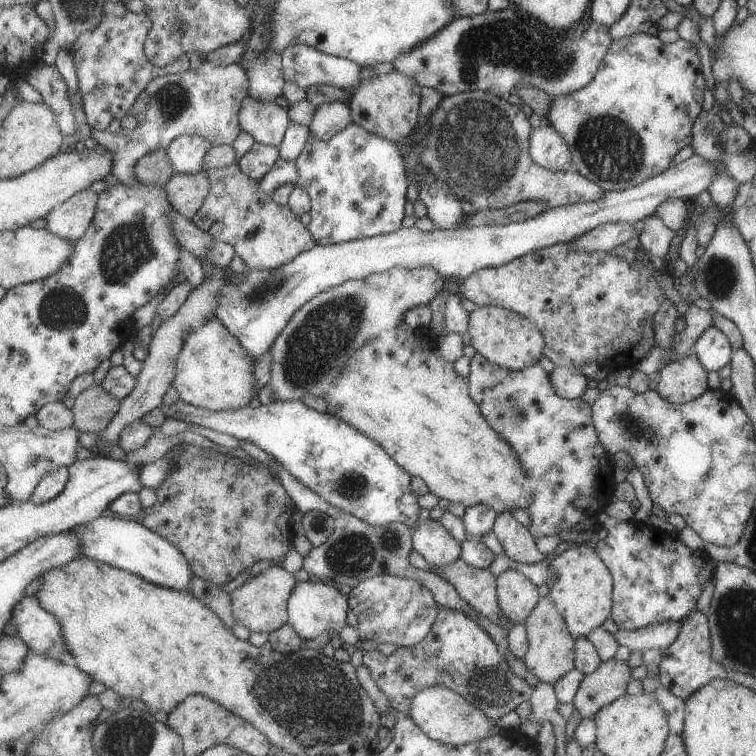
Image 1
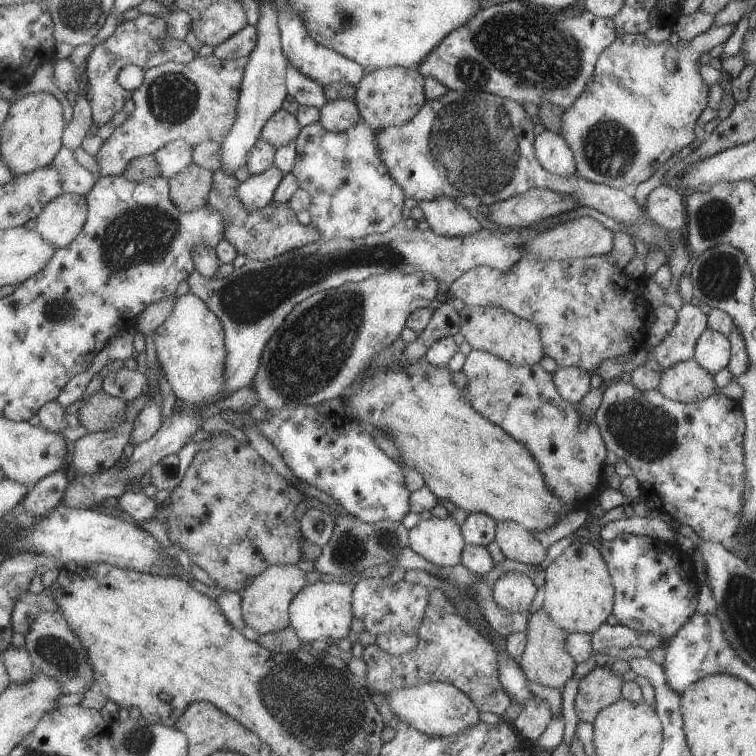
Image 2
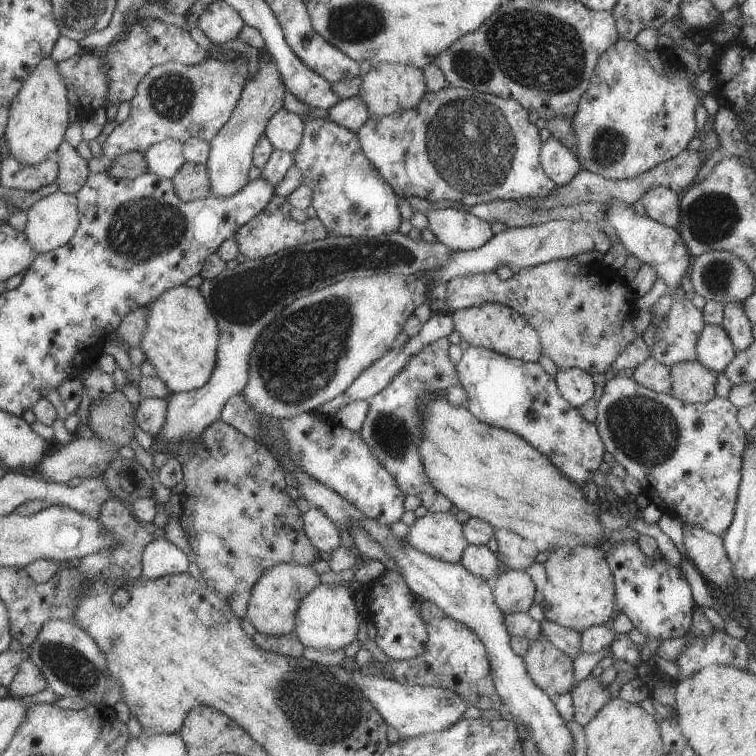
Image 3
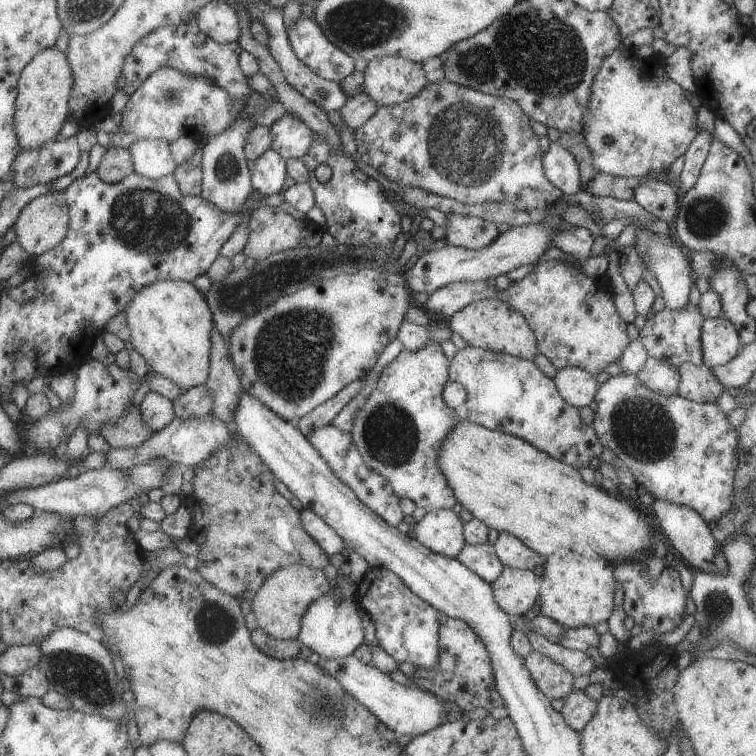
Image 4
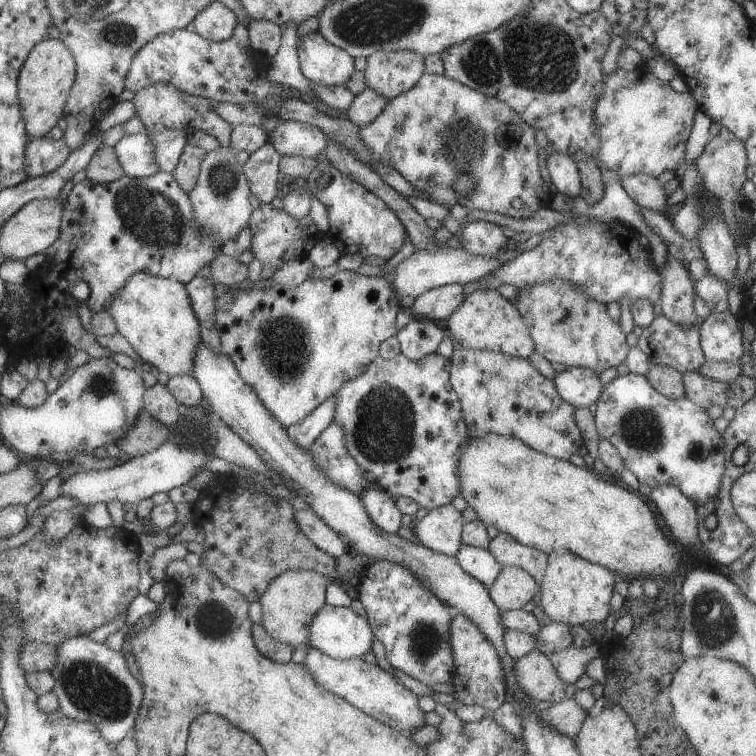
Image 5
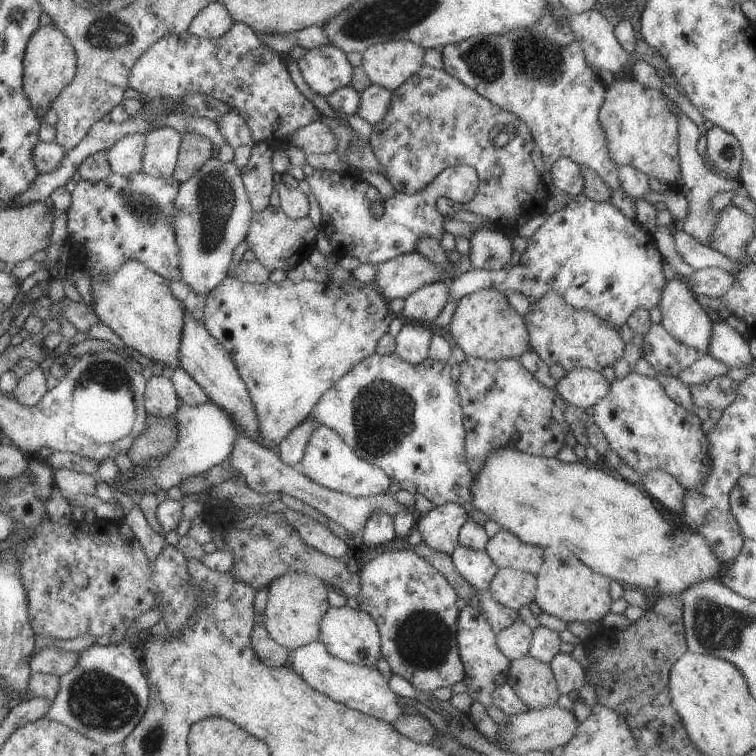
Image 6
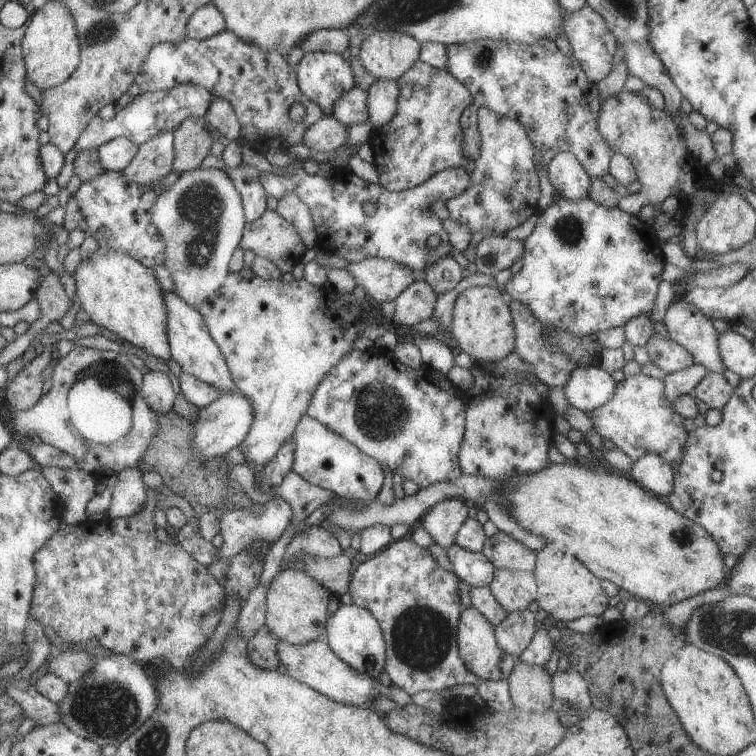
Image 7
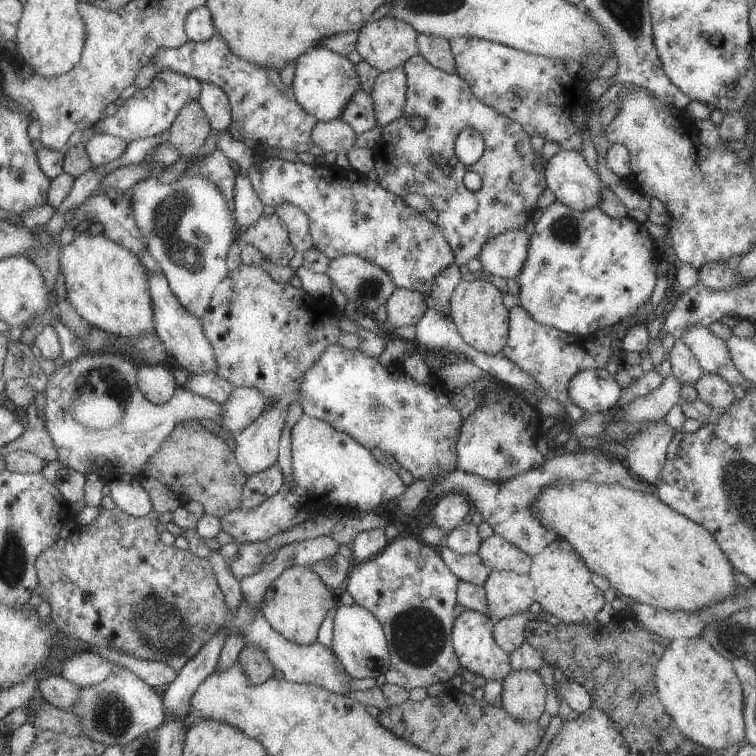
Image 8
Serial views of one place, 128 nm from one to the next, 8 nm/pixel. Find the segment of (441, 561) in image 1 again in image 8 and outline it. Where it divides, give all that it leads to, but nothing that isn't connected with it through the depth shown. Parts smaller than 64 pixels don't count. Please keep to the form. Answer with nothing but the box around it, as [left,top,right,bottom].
[432,492,471,536]

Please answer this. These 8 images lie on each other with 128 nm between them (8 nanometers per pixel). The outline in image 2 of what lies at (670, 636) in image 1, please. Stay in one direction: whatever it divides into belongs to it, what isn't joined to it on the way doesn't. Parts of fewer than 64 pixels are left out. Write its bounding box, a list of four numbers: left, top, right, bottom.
[589,624,663,654]

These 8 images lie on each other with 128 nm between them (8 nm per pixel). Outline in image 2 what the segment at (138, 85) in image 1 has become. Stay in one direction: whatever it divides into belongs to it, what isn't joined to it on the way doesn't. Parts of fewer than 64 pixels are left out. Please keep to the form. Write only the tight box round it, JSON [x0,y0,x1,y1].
[85,14,193,128]

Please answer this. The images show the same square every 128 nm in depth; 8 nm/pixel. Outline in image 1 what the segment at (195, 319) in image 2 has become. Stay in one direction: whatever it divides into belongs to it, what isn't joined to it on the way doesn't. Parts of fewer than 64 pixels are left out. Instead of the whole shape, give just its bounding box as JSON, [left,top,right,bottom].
[172,316,256,411]

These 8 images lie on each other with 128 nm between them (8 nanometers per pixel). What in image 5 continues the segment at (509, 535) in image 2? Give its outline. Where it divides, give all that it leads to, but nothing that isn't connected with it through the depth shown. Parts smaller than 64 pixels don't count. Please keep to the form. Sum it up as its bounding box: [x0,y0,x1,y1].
[488,533,547,585]

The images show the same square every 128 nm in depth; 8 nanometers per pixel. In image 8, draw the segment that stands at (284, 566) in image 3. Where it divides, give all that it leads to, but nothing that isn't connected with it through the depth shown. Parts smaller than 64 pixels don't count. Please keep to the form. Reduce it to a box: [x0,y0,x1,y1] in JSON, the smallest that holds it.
[260,565,335,645]

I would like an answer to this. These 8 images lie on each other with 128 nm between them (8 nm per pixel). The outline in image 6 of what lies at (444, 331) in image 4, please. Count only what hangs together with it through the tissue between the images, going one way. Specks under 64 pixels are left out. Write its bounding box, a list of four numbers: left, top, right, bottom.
[394,322,431,364]

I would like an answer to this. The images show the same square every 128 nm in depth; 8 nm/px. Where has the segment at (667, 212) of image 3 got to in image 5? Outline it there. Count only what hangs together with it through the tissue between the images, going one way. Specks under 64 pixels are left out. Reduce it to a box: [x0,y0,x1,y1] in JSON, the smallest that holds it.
[620,173,667,213]

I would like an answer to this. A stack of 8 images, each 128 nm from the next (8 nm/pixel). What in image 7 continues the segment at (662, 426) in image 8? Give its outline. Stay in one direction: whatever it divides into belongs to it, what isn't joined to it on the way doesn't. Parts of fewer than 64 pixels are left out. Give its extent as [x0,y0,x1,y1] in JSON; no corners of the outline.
[627,452,673,500]

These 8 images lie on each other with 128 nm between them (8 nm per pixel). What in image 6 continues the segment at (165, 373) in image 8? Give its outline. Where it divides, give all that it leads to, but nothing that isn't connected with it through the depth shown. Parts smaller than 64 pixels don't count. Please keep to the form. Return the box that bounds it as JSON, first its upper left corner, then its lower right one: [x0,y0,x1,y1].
[144,375,180,418]

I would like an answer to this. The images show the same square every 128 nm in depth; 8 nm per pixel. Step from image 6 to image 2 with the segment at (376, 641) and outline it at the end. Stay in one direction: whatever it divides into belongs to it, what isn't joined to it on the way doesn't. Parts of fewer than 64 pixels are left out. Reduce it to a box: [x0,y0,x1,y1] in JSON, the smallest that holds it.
[288,580,353,645]

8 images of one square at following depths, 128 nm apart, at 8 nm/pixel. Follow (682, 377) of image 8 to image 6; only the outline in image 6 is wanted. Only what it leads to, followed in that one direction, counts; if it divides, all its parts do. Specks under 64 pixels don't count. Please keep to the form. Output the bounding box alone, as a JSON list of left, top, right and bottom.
[641,324,702,377]

